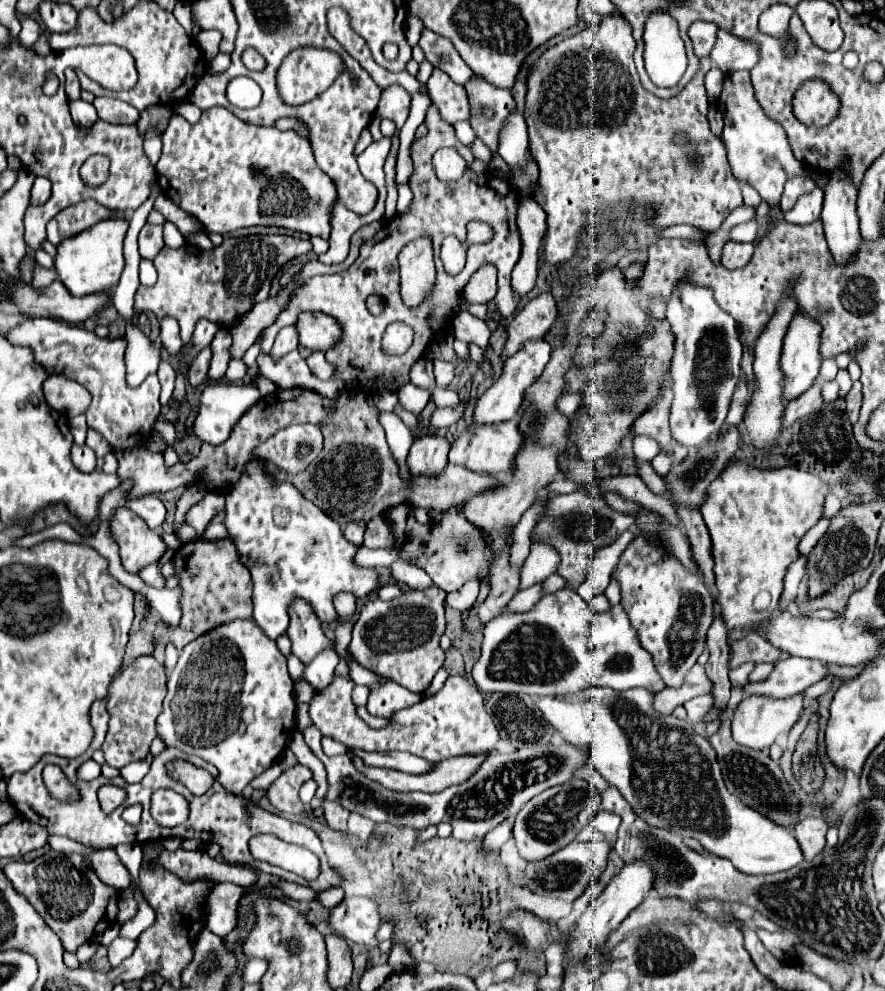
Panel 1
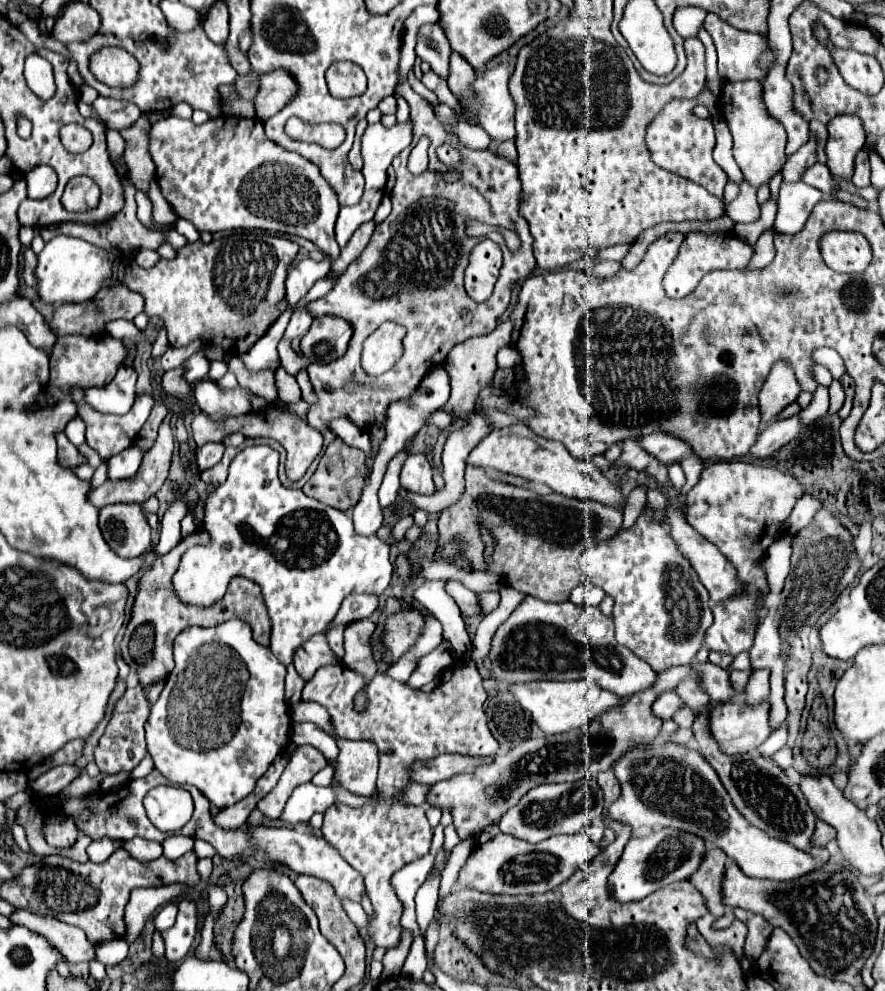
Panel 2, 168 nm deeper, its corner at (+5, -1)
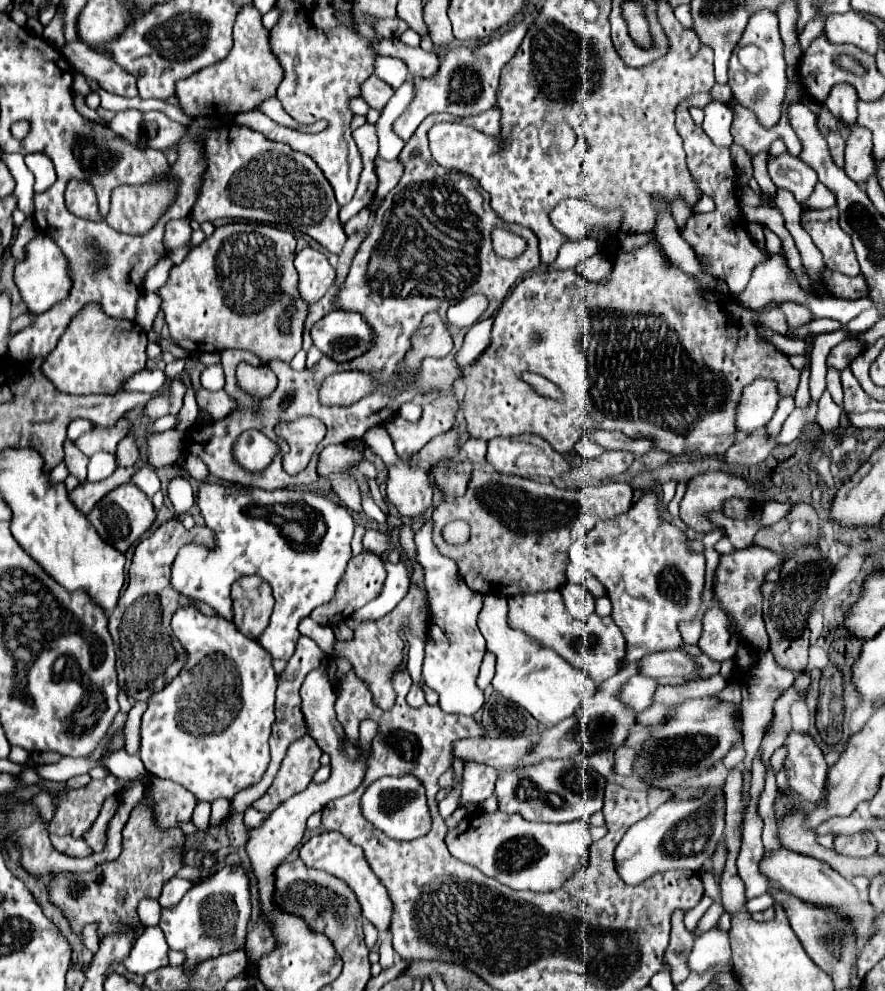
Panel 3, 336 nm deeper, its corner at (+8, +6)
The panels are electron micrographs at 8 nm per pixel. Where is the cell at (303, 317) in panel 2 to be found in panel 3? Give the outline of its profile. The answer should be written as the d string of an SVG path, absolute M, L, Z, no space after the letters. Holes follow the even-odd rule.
M305 247L295 255L295 267L299 271L299 291L303 291L303 299L307 299L309 305L319 301L335 281L335 269L327 257L313 247Z

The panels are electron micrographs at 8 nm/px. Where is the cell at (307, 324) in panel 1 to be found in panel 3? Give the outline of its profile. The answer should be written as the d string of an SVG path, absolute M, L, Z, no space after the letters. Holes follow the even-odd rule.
M333 309L313 325L311 337L327 357L345 363L369 351L375 331L359 313Z

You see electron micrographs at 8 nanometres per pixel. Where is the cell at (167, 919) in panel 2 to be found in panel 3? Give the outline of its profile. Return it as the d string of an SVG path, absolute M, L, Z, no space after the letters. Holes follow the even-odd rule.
M173 877L173 879L163 887L163 907L173 907L173 903L179 901L191 885L193 885L193 883L187 881L187 879Z

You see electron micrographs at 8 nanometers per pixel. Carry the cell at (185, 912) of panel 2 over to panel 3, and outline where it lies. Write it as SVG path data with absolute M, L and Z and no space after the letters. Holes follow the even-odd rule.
M225 865L209 881L195 883L185 897L171 909L161 911L159 927L171 949L185 953L185 967L195 967L205 959L233 953L245 947L247 925L251 917L249 877L239 865Z

